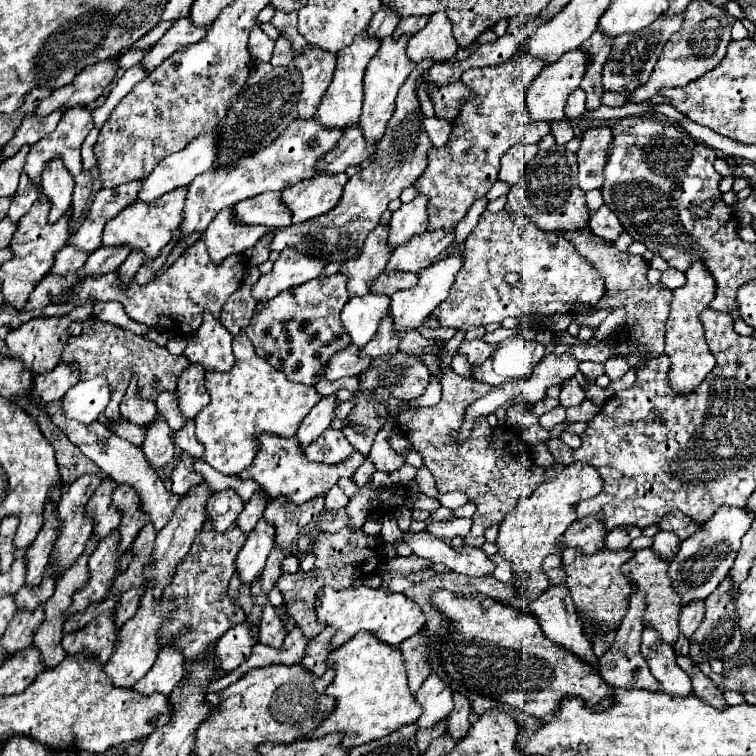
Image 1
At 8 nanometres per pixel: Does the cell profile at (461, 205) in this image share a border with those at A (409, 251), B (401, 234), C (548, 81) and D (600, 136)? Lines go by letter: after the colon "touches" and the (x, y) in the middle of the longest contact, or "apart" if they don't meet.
A: touches (440, 230)
B: touches (427, 208)
C: touches (526, 96)
D: apart

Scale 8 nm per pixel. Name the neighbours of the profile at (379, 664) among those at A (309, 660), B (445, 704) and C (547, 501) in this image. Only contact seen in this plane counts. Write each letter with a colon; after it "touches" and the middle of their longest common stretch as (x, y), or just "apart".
A: touches (328, 659)
B: touches (420, 706)
C: apart

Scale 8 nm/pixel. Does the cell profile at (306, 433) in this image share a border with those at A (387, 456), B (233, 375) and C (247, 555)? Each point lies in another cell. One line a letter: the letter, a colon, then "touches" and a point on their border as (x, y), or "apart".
A: apart
B: touches (307, 414)
C: apart

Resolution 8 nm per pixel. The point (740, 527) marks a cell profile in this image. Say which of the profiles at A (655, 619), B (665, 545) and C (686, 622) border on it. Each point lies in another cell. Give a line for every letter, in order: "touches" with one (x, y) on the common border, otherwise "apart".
A: touches (672, 585)
B: touches (677, 552)
C: touches (693, 600)

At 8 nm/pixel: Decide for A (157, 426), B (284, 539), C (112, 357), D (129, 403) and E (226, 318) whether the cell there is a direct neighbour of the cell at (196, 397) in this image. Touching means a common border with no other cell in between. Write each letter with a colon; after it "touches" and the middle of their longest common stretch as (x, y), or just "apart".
A: apart
B: apart
C: touches (180, 375)
D: apart
E: apart

